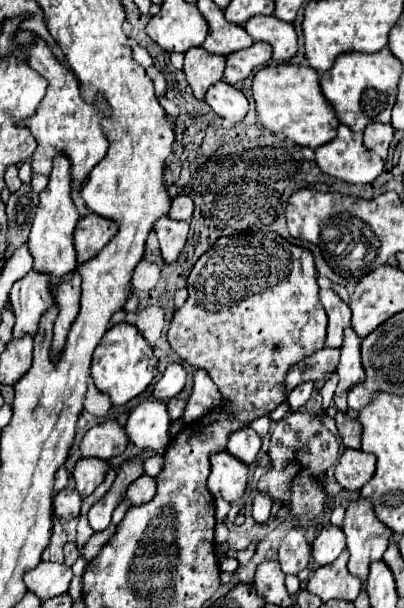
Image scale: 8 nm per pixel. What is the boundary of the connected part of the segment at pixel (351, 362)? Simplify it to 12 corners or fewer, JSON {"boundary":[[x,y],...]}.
{"boundary":[[345,328],[333,400],[347,412],[347,392],[365,380],[361,340]]}

